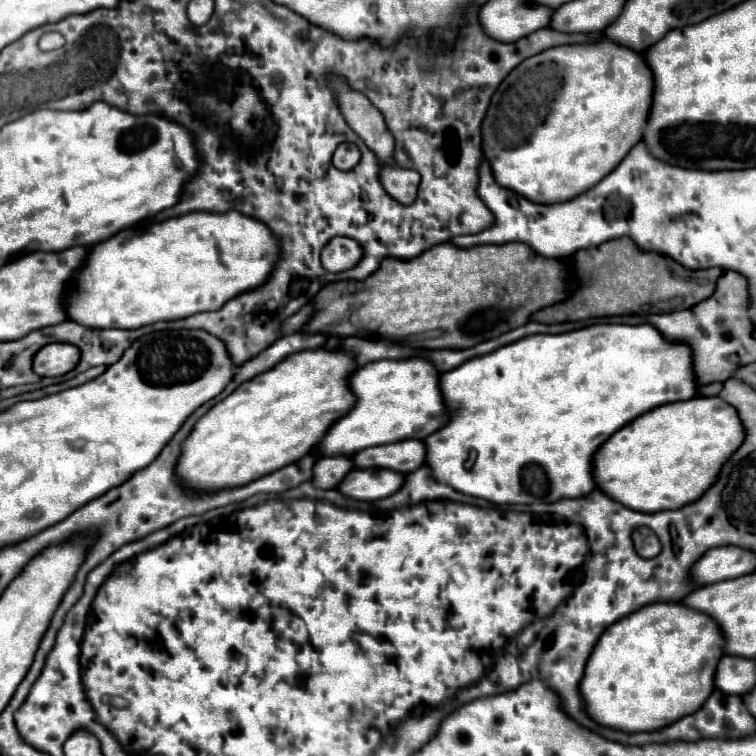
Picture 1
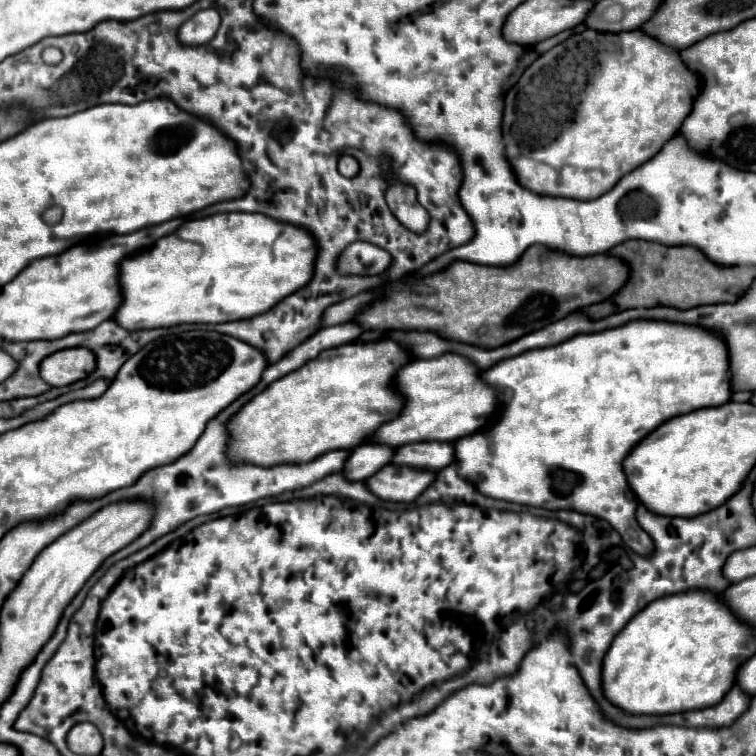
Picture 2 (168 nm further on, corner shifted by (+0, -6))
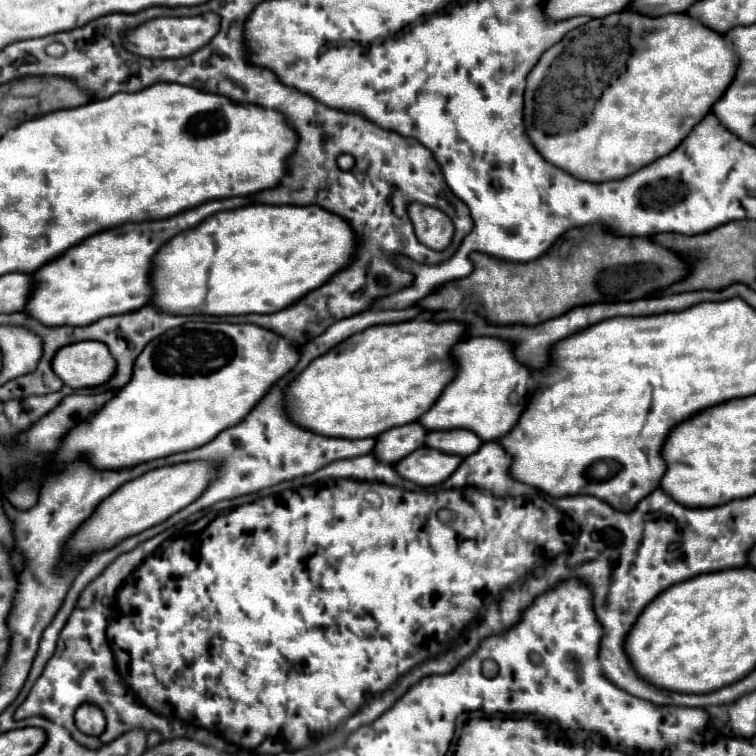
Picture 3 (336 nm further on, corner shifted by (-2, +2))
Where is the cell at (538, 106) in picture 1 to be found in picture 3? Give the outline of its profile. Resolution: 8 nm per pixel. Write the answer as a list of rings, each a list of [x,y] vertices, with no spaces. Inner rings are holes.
[[[628,10],[590,20],[588,24],[568,32],[558,44],[548,48],[542,58],[536,62],[536,66],[530,70],[526,78],[526,90],[524,90],[524,128],[526,136],[530,138],[532,146],[540,152],[540,156],[550,162],[556,168],[562,168],[570,176],[584,180],[584,182],[608,182],[608,180],[620,180],[642,166],[658,160],[660,156],[668,154],[672,148],[676,148],[684,136],[692,130],[692,126],[702,120],[708,114],[708,108],[712,108],[712,100],[724,92],[728,86],[728,80],[732,78],[732,72],[736,72],[736,58],[732,56],[732,44],[724,40],[724,36],[716,36],[714,32],[708,32],[708,28],[700,28],[698,24],[692,24],[688,16],[684,14],[668,14],[668,16],[642,16],[632,14]]]

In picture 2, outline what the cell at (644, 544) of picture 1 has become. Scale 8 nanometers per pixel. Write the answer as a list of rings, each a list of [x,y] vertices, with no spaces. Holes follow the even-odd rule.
[[[634,320],[634,322],[628,322],[624,326],[602,330],[602,332],[596,332],[596,334],[578,334],[578,336],[572,336],[570,340],[556,344],[556,346],[550,346],[550,348],[528,350],[520,356],[502,360],[502,362],[498,362],[496,366],[492,366],[490,370],[484,372],[486,382],[492,384],[494,388],[498,388],[498,398],[504,406],[504,412],[502,412],[500,420],[494,426],[490,426],[490,430],[476,432],[476,434],[466,436],[466,438],[456,442],[456,462],[462,466],[462,476],[470,482],[476,482],[476,488],[490,498],[518,502],[518,504],[526,504],[526,506],[540,506],[540,508],[546,508],[546,510],[576,510],[576,512],[598,516],[598,518],[602,518],[602,520],[606,520],[614,526],[614,530],[622,536],[622,540],[628,548],[632,548],[636,554],[646,556],[654,550],[654,542],[636,522],[636,508],[638,508],[640,502],[638,502],[636,494],[632,492],[632,488],[626,480],[624,460],[646,434],[654,432],[666,420],[670,420],[678,414],[694,412],[698,408],[706,408],[706,406],[710,408],[710,406],[726,404],[732,396],[730,366],[728,364],[730,362],[728,362],[726,340],[720,332],[698,328],[698,326],[688,326],[688,324],[670,324],[670,322],[664,322],[664,320]]]

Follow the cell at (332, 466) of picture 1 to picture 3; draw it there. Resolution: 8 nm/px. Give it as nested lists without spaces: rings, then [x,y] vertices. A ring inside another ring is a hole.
[[[416,422],[406,426],[396,426],[376,436],[372,454],[376,456],[376,460],[382,460],[384,464],[396,464],[416,448],[422,448],[424,436],[426,432]]]

